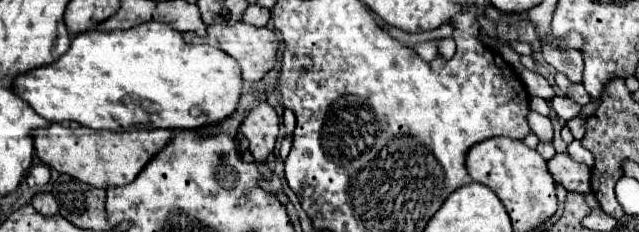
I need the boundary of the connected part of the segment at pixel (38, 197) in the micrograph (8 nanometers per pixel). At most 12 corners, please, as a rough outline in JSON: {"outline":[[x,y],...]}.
{"outline":[[36,193],[30,205],[40,215],[56,215],[52,193]]}

